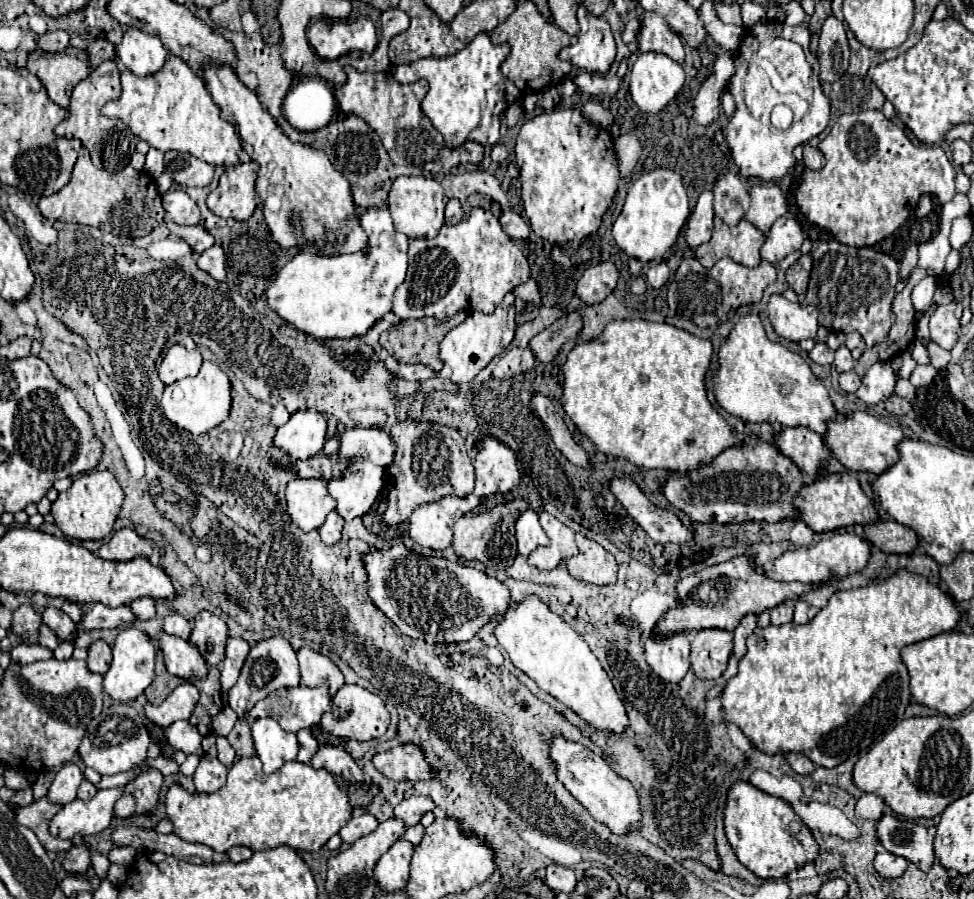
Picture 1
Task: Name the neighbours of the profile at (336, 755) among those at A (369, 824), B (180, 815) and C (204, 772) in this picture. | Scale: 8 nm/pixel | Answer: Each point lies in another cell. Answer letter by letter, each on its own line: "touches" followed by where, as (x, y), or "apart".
A: apart
B: touches (323, 768)
C: apart

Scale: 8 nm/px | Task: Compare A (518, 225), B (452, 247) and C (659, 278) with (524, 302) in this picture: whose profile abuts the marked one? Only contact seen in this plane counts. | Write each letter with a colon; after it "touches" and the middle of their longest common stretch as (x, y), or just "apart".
A: apart
B: touches (521, 283)
C: apart

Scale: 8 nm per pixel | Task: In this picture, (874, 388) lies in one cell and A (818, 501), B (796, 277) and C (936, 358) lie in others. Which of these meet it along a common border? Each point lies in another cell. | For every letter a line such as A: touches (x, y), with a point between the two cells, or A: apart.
A: apart
B: apart
C: apart

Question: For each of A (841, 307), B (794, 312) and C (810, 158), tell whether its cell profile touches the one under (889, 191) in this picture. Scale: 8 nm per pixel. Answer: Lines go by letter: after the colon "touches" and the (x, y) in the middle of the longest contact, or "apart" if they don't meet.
A: touches (853, 246)
B: apart
C: touches (824, 160)

